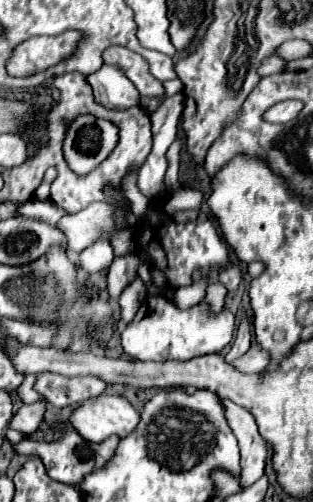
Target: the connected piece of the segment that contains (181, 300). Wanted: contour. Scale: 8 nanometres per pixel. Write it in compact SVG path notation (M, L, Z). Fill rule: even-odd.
M196 270L193 273L191 286L183 286L183 288L179 288L179 290L175 292L175 298L173 298L175 304L177 304L179 308L191 308L193 304L197 304L197 302L205 296L209 286L207 277L207 272Z

